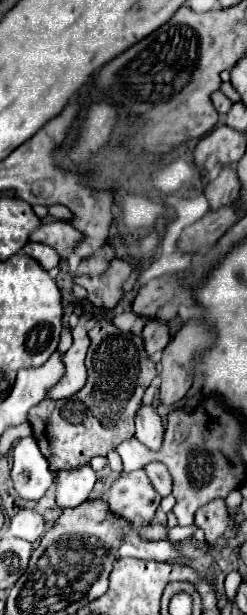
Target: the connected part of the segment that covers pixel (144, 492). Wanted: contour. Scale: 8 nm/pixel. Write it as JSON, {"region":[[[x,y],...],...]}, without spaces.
{"region":[[[134,470],[130,474],[120,474],[106,502],[114,514],[128,518],[134,526],[144,526],[154,520],[160,500],[162,496],[156,494],[146,472]]]}

